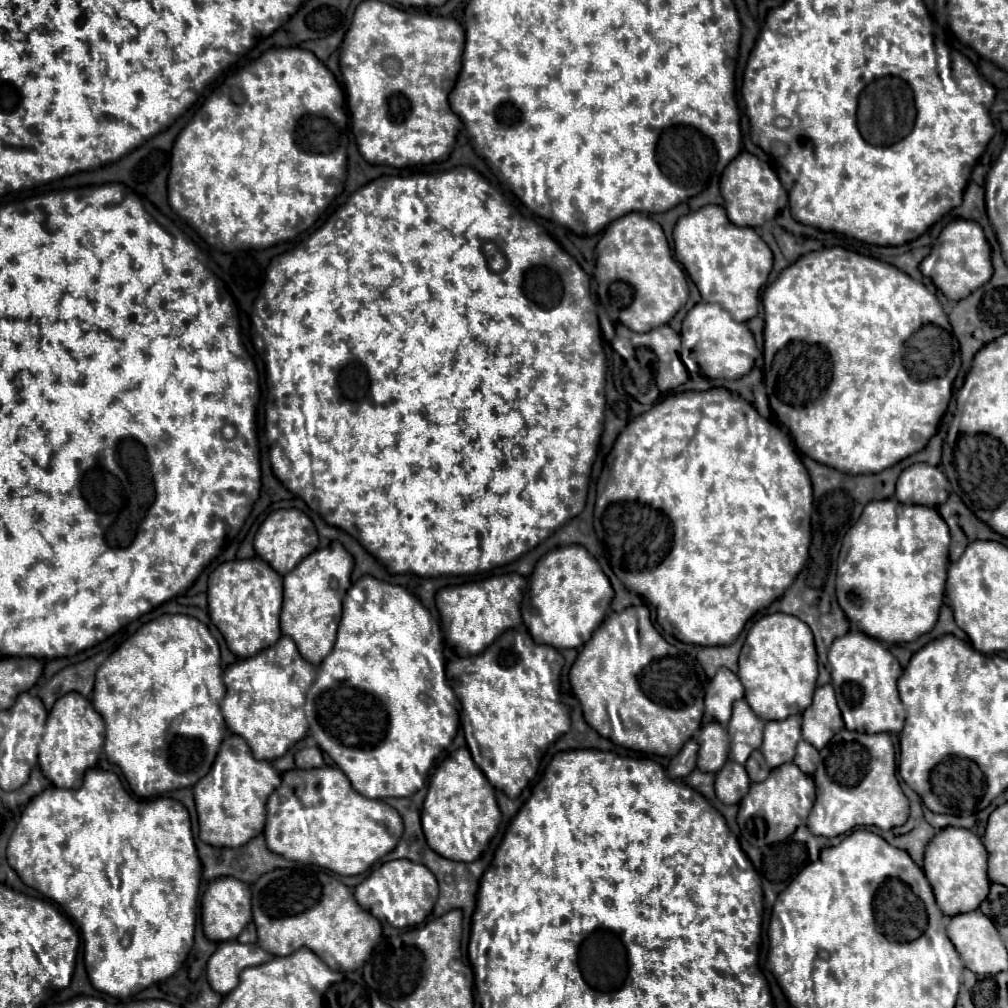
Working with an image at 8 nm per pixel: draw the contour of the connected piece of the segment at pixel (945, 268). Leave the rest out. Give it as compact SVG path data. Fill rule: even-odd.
M957 219L949 223L941 231L937 243L933 245L927 259L919 265L919 269L951 301L961 301L969 297L975 289L985 285L993 275L993 265L991 265L991 249L989 249L989 243L985 241L985 235L979 223L965 221L965 219Z

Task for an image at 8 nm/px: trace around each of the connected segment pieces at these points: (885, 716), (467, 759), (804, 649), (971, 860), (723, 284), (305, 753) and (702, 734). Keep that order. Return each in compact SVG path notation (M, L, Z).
M861 631L837 637L829 649L829 667L831 685L849 729L861 733L899 733L903 729L905 709L897 693L897 679L903 669L879 641L869 639Z
M461 747L451 757L447 757L435 769L435 773L429 779L429 793L421 811L425 839L433 851L451 861L475 861L497 833L501 821L495 789L485 779L483 771L473 763L467 747Z
M787 613L763 615L757 619L745 639L739 655L739 673L745 687L745 701L763 721L801 715L809 707L817 681L817 653L809 627Z
M945 827L943 831L939 831L927 843L923 871L935 891L939 909L949 917L975 911L987 899L991 887L987 879L987 851L979 835L975 835L969 829Z
M707 205L679 217L673 229L673 241L675 257L697 285L703 301L725 307L735 321L749 321L757 315L759 291L771 273L773 255L755 229L737 227L729 223L723 207Z
M305 747L295 755L295 765L299 769L313 769L323 767L323 753L319 747Z
M711 721L701 727L701 731L697 735L697 743L699 743L697 769L717 773L723 767L723 763L727 761L727 753L729 753L727 729L721 723Z

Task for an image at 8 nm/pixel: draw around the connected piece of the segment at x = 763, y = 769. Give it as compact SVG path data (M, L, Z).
M753 751L751 757L747 759L745 763L745 769L749 771L749 779L755 783L755 781L763 781L767 775L769 775L769 767L761 755L761 751Z

